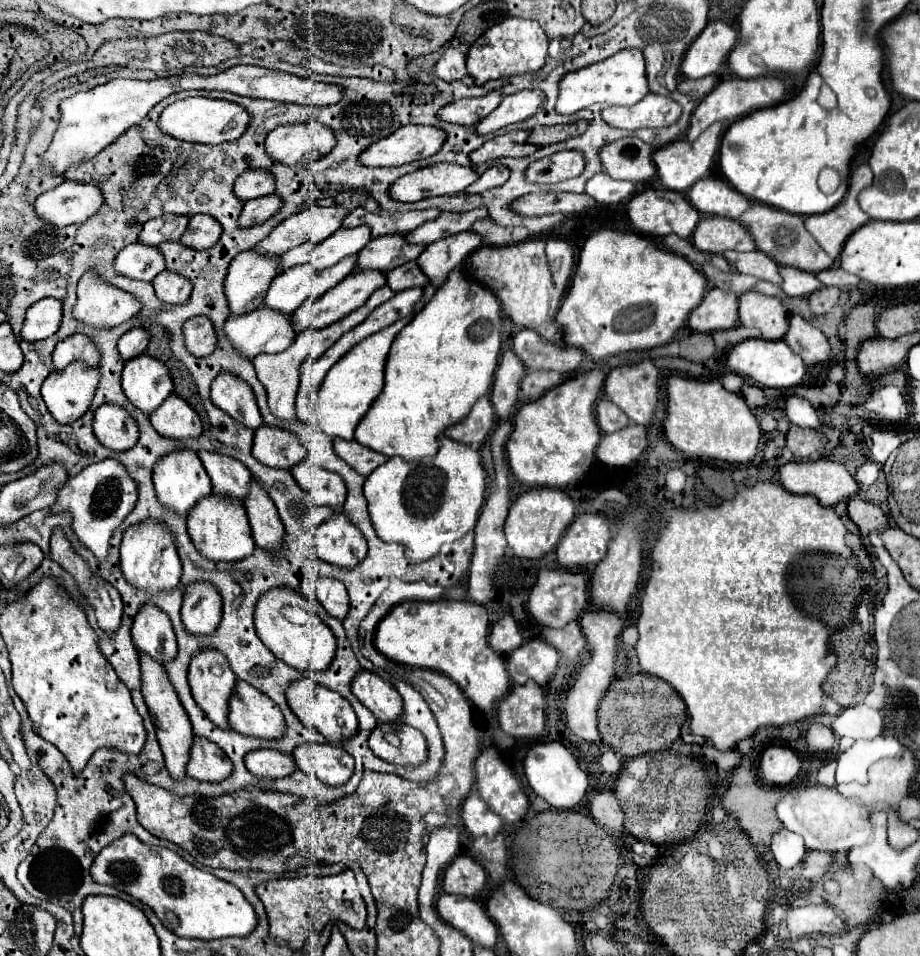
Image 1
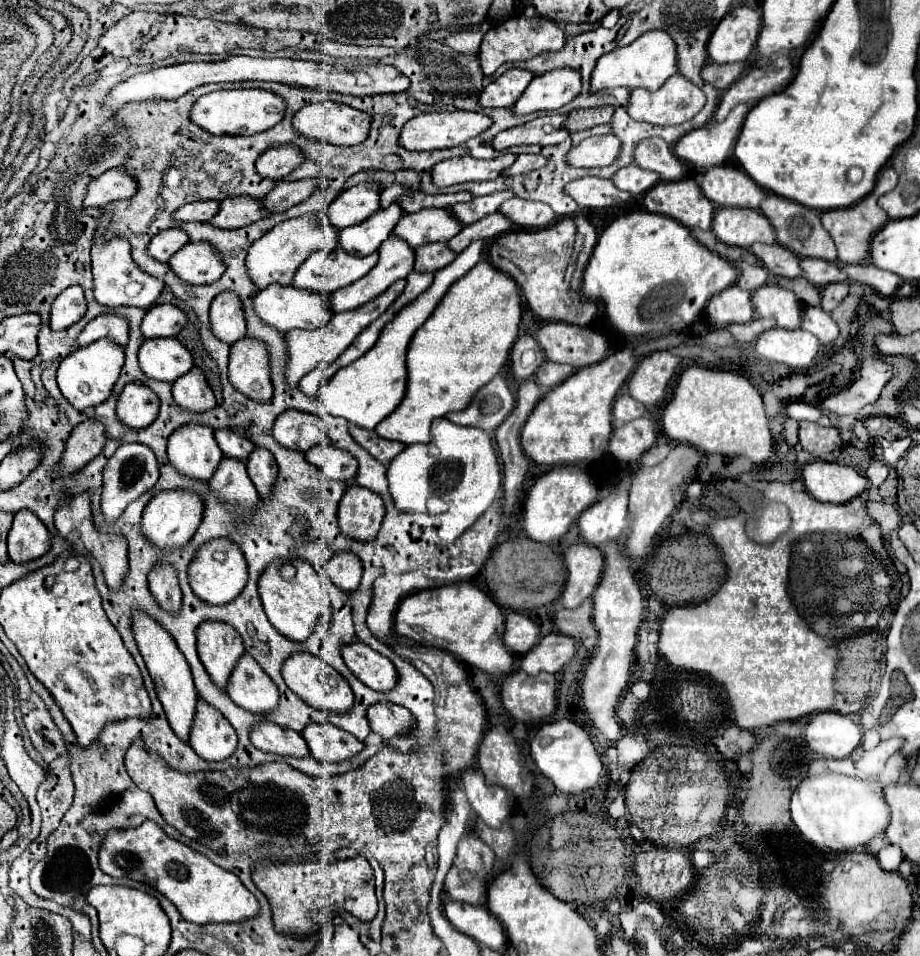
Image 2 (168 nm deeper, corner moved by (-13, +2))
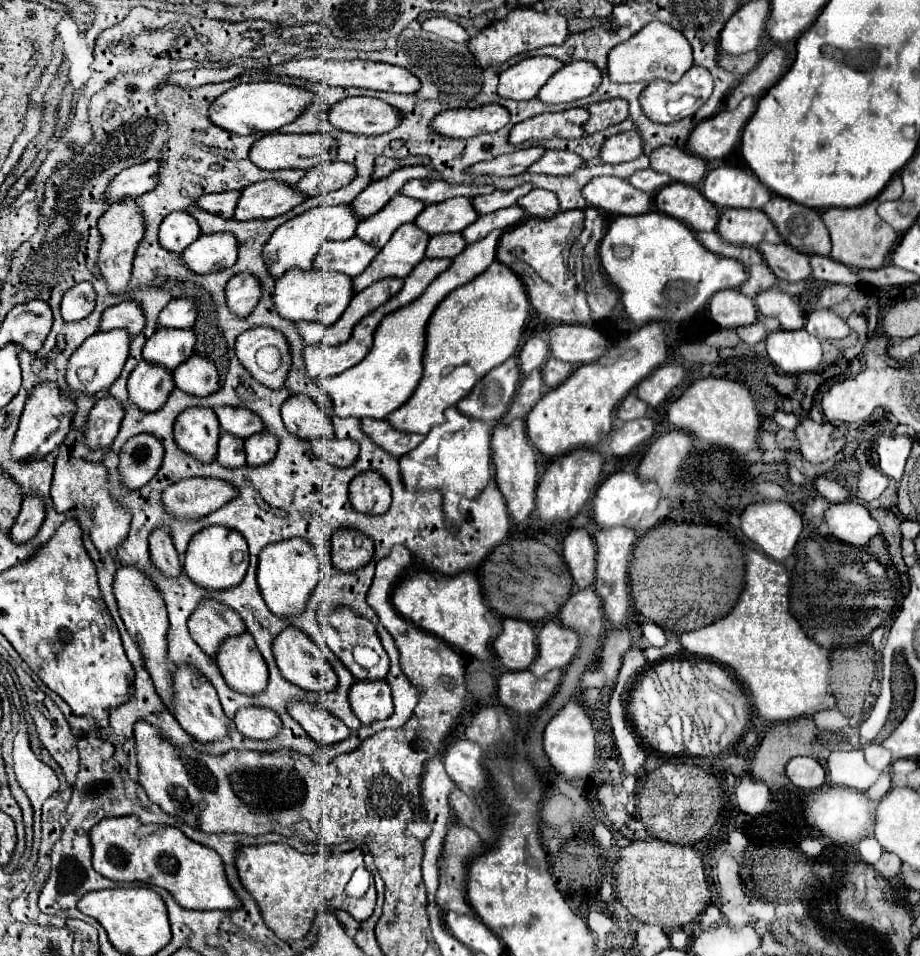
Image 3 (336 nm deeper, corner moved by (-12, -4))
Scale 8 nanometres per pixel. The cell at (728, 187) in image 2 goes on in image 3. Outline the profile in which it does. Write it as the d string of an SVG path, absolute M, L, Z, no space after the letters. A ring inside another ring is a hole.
M718 166L710 170L702 184L702 194L716 208L754 208L760 210L772 192L746 168Z

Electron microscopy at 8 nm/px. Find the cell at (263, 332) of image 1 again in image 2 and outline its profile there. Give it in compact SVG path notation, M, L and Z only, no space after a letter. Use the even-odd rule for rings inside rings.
M281 284L267 286L255 296L255 312L263 322L277 328L279 332L289 332L297 326L303 330L317 330L325 326L333 316L329 294L317 294L313 290L301 290L295 286L281 286Z

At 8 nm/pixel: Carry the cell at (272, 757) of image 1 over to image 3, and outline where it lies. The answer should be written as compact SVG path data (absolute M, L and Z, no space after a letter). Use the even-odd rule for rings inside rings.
M242 708L234 718L236 730L240 730L250 740L272 740L282 732L282 722L278 714L266 708Z

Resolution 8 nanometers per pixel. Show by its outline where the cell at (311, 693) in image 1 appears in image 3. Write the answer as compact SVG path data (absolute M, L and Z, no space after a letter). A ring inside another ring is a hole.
M286 628L276 638L276 642L272 646L272 652L274 652L276 664L280 668L280 674L290 684L296 684L298 688L308 690L308 692L334 692L336 690L336 684L338 684L336 672L326 662L326 658L322 656L320 648L316 648L316 644L304 632L296 630L296 628Z

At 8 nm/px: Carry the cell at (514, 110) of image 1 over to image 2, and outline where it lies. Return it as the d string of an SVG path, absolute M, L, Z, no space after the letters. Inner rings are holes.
M555 68L541 76L525 88L521 98L515 102L515 114L533 114L537 110L557 110L581 94L581 74L575 68Z

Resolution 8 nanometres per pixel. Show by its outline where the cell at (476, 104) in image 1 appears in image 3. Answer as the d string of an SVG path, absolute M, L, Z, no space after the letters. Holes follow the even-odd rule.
M536 56L536 58L524 58L522 62L510 66L500 74L498 84L498 96L510 98L510 100L530 100L536 98L538 90L546 84L546 80L564 66L556 58L548 56Z

